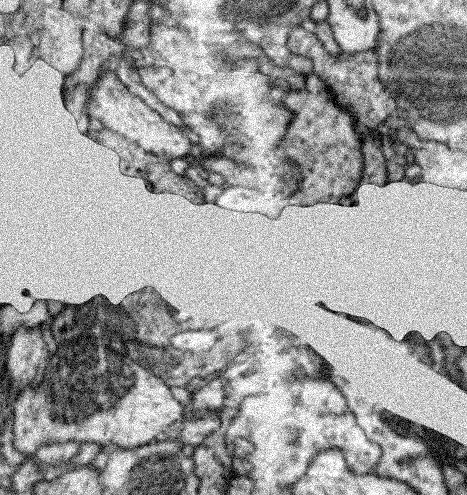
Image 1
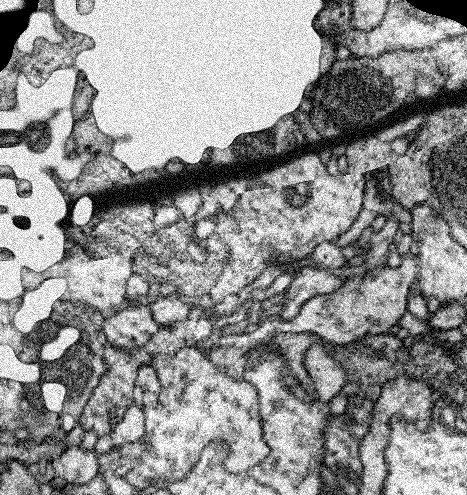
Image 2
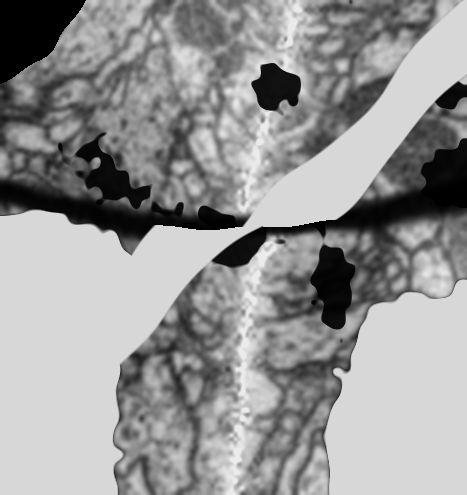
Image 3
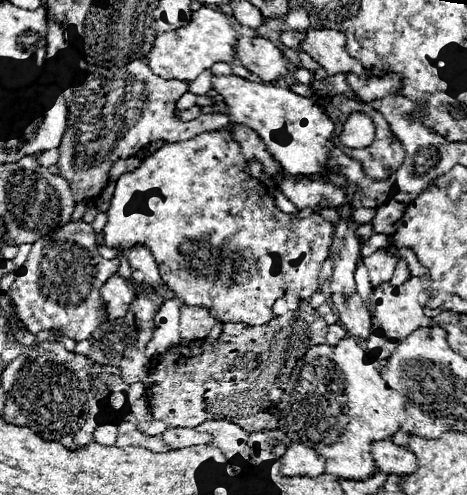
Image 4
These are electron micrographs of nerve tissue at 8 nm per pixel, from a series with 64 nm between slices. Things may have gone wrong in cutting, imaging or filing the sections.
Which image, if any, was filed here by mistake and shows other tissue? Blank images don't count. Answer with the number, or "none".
none

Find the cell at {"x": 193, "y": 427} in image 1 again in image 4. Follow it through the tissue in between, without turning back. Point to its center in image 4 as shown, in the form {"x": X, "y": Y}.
{"x": 352, "y": 312}

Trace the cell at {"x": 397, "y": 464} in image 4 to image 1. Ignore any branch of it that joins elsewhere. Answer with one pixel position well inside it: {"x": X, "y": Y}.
{"x": 56, "y": 455}

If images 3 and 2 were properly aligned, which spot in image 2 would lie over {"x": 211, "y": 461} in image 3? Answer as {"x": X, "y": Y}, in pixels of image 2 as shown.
{"x": 272, "y": 425}

